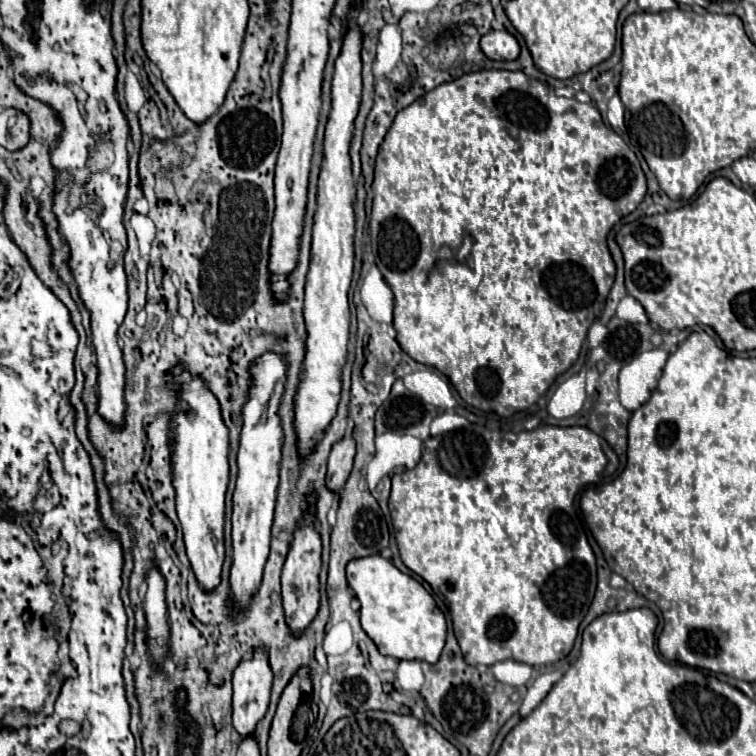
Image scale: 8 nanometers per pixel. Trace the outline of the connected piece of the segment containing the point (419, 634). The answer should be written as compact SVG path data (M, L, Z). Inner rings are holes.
M380 554L350 560L346 566L346 578L360 602L360 624L374 640L380 654L396 660L438 662L446 642L446 618L436 606L434 598L416 578L400 572Z

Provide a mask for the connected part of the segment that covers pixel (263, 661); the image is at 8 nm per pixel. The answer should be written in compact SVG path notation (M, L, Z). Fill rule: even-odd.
M262 648L254 650L252 660L242 660L234 670L234 698L232 698L232 726L240 740L256 732L270 702L272 670Z

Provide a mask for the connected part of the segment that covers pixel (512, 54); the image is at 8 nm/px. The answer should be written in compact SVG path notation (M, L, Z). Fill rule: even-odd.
M490 30L480 38L480 50L490 60L516 60L520 46L516 38L506 30Z

